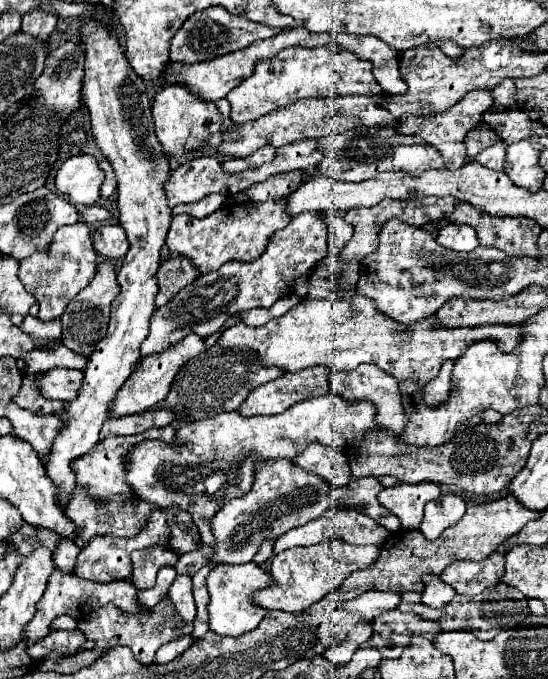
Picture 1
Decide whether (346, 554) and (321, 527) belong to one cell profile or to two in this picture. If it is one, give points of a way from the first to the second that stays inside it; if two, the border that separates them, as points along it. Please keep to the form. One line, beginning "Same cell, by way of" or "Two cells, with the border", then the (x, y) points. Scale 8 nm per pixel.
Two cells, with the border (273, 555), (281, 554), (284, 550), (289, 550), (290, 548), (310, 547), (314, 544), (320, 544), (324, 540), (334, 538), (353, 545), (381, 545)

